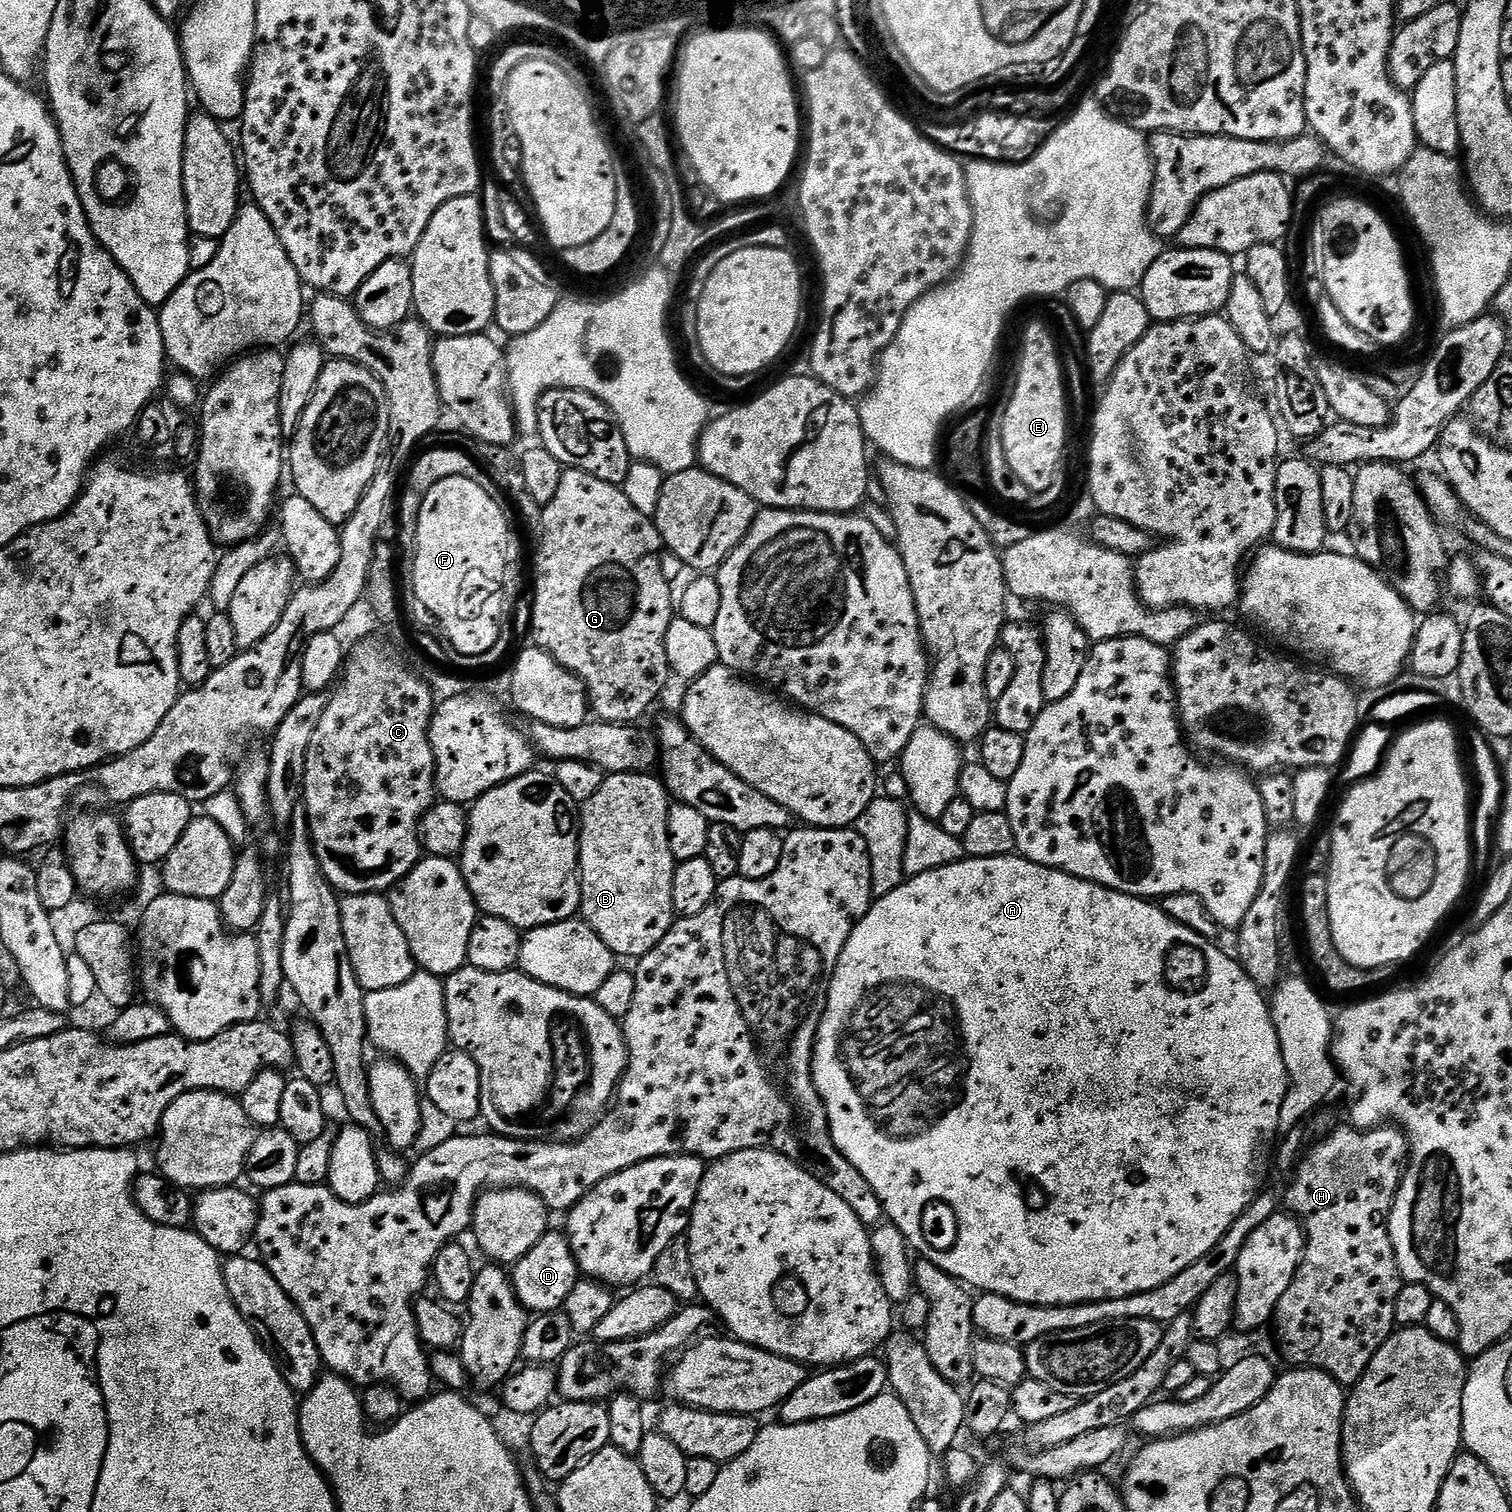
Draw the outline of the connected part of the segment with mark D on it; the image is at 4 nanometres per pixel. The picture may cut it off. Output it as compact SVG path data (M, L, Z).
M550 1230L541 1238L538 1246L530 1250L530 1254L523 1256L517 1264L511 1265L510 1275L520 1305L529 1313L539 1314L561 1311L566 1298L570 1298L570 1290L574 1290L582 1273L576 1265L576 1255L572 1252L567 1235L563 1231Z

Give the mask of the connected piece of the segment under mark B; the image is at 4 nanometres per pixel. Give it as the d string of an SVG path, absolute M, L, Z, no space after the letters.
M613 772L605 775L602 790L582 805L580 830L580 911L588 924L606 942L613 957L645 956L673 926L672 887L678 861L670 854L668 809L670 793L663 779L643 772Z

